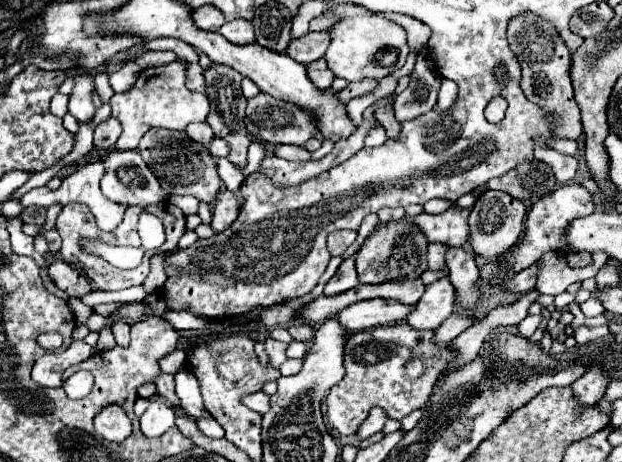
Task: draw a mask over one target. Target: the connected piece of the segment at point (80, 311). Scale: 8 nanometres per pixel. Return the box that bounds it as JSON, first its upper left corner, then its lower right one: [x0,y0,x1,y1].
[69,299,91,325]

